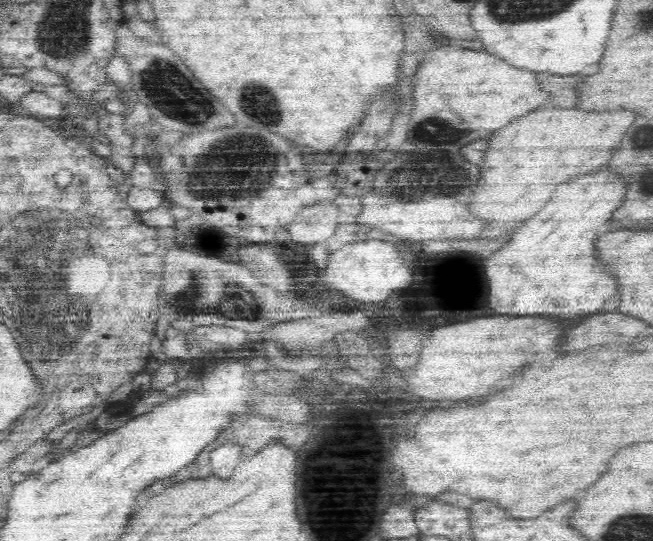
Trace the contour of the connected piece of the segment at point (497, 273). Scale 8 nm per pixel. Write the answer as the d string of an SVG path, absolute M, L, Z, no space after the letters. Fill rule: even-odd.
M600 172L600 174L590 174L590 176L578 176L570 182L564 182L564 184L558 184L558 188L552 192L550 200L546 202L546 206L534 214L530 220L526 220L514 234L512 238L502 246L498 248L492 256L484 258L482 266L484 266L484 274L488 278L488 310L492 310L494 314L500 314L500 316L554 316L554 318L574 318L574 316L584 316L584 314L592 314L596 312L610 296L616 294L616 282L602 274L602 266L596 264L596 258L594 258L594 250L592 250L592 242L596 238L596 234L602 230L604 222L610 218L610 212L614 212L624 200L624 182L618 180L614 174L610 172Z

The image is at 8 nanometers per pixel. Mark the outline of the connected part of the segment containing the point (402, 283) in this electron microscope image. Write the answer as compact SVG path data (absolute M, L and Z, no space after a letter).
M364 240L344 245L340 250L331 253L328 266L321 269L321 275L329 288L344 294L346 298L366 302L366 304L378 304L386 300L392 290L406 288L412 282L410 268L398 258L396 250L388 242L380 240Z

